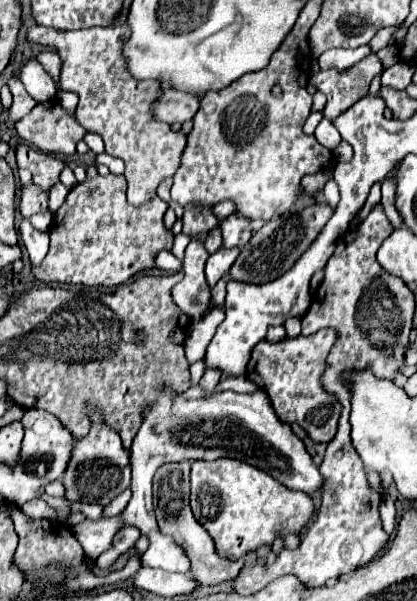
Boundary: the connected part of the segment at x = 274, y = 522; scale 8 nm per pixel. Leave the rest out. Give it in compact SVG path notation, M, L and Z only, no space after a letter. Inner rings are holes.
M232 458L192 462L190 506L194 518L212 536L218 556L228 560L238 560L260 544L272 544L276 536L284 538L290 530L300 532L314 514L314 504L308 494L290 490L270 474Z

